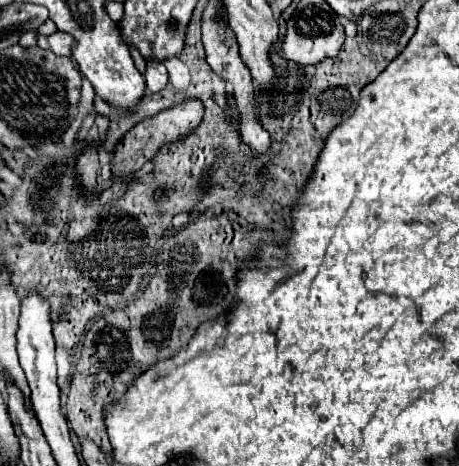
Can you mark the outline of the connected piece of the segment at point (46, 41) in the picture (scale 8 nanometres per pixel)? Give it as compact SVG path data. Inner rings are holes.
M55 31L53 35L39 35L39 47L41 49L49 49L55 55L65 55L71 57L73 45L75 45L75 37L71 37L69 33L63 31Z

